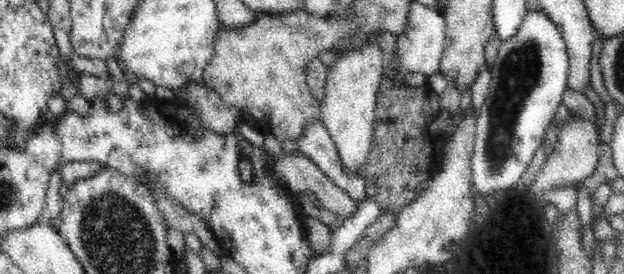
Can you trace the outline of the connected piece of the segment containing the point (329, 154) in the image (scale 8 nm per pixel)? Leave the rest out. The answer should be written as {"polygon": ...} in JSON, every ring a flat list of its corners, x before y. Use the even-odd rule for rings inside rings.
{"polygon":[[311,92,313,102,319,106,319,114,314,116,304,128,302,137,289,139,297,145,303,156,312,160,319,169,323,170,338,187,341,187,355,201,363,199,364,180,359,174,347,170,339,158,339,151,335,142,325,128,325,121,320,113,321,101,318,101]]}

